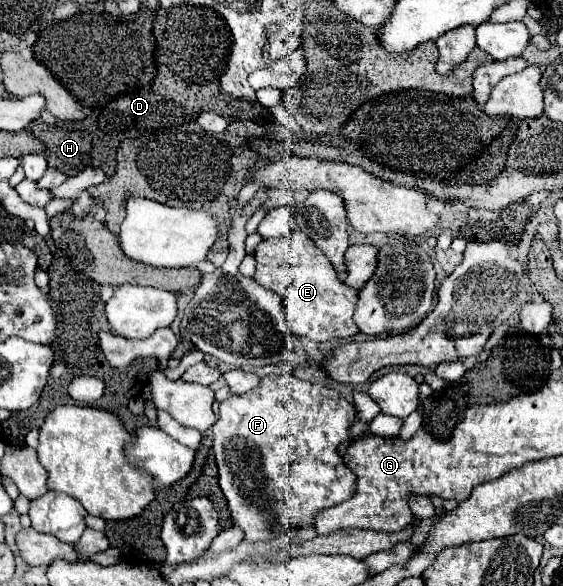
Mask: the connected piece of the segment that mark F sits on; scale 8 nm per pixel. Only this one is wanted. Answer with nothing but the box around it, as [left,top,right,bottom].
[212,374,356,542]

